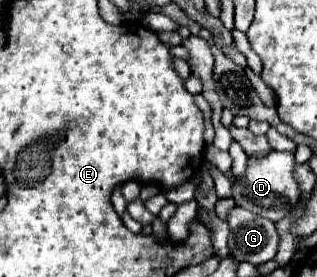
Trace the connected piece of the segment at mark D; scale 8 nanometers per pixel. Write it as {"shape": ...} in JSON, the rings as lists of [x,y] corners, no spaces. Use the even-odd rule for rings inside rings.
{"shape":[[[271,150],[265,156],[249,156],[247,170],[241,178],[235,178],[231,172],[227,174],[227,178],[231,180],[231,192],[233,192],[235,204],[249,212],[261,214],[263,218],[269,218],[273,222],[281,220],[285,214],[289,214],[293,206],[297,206],[301,196],[299,184],[293,178],[293,168],[295,168],[295,160],[291,152]]]}

